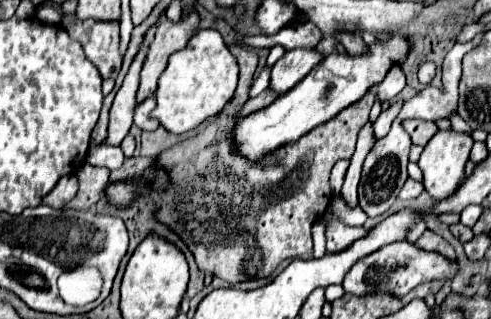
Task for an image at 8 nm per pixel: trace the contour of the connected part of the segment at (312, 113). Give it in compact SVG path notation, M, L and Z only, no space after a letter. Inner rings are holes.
M391 38L387 42L377 42L369 46L369 52L363 56L345 56L335 54L325 58L311 70L295 88L279 96L267 108L261 108L245 118L239 118L231 130L231 144L237 156L247 158L257 164L267 154L275 152L281 146L297 142L301 136L311 132L315 126L331 120L343 108L357 102L371 86L379 84L393 62L403 62L407 56L407 42L401 38Z

